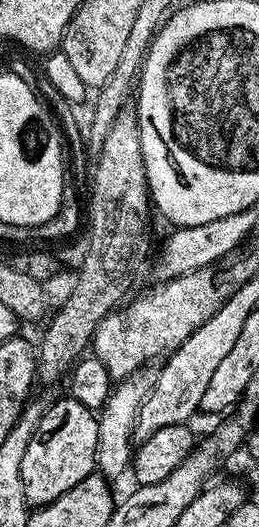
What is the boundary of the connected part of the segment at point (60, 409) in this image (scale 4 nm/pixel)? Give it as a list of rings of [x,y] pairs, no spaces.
[[[70,395],[64,401],[52,400],[49,411],[41,419],[29,447],[25,447],[25,459],[21,459],[23,494],[28,506],[38,507],[61,499],[65,491],[77,487],[81,479],[96,472],[97,417]]]

